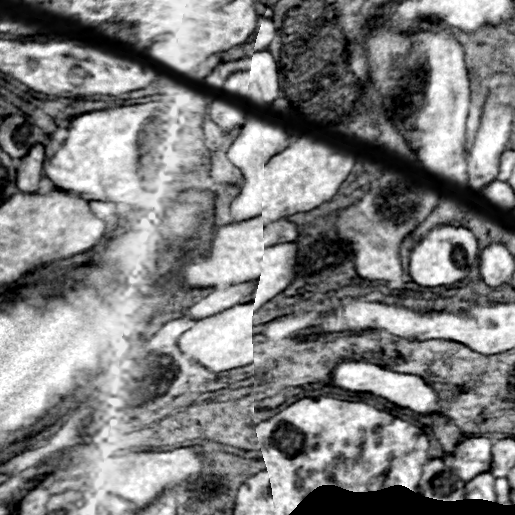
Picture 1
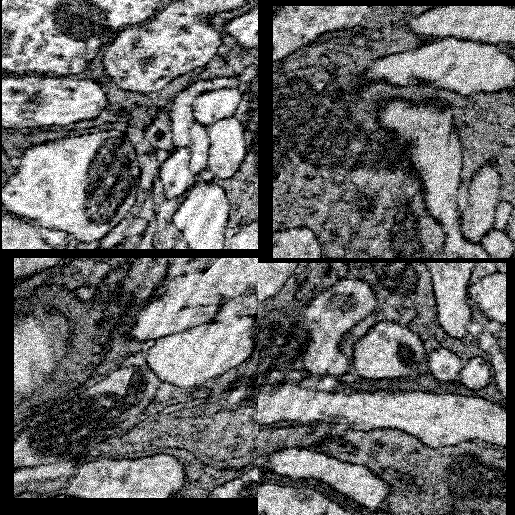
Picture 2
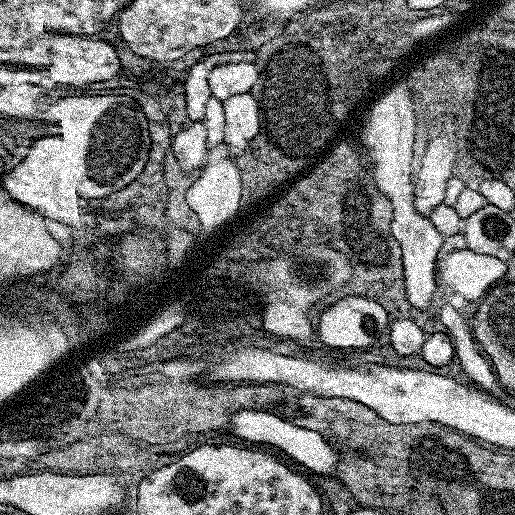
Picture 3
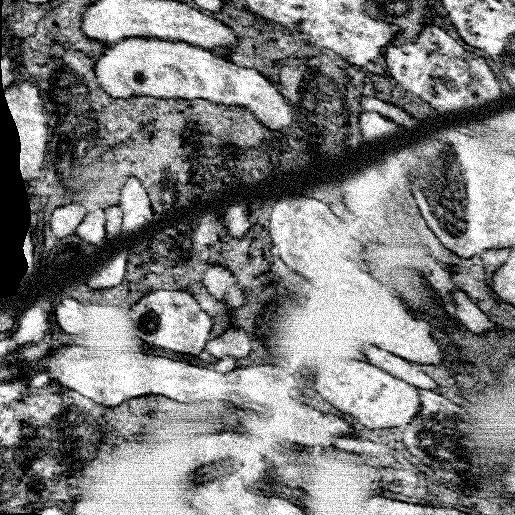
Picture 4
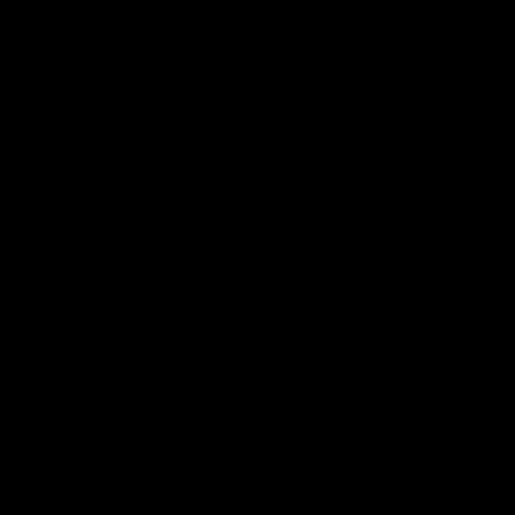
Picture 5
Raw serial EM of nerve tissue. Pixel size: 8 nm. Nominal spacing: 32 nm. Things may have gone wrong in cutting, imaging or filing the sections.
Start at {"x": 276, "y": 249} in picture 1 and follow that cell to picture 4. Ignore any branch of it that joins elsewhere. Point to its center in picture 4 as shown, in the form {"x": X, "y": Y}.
{"x": 380, "y": 401}

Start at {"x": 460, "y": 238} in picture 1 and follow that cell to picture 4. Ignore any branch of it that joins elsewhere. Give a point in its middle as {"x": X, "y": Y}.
{"x": 173, "y": 321}

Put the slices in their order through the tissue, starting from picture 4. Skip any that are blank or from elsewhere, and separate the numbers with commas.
4, 2, 3, 1

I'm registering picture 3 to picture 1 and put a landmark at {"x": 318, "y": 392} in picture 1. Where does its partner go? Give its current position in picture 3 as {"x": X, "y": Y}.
{"x": 219, "y": 440}

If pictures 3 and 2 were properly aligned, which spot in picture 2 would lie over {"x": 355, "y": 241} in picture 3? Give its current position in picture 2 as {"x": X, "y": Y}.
{"x": 382, "y": 268}

